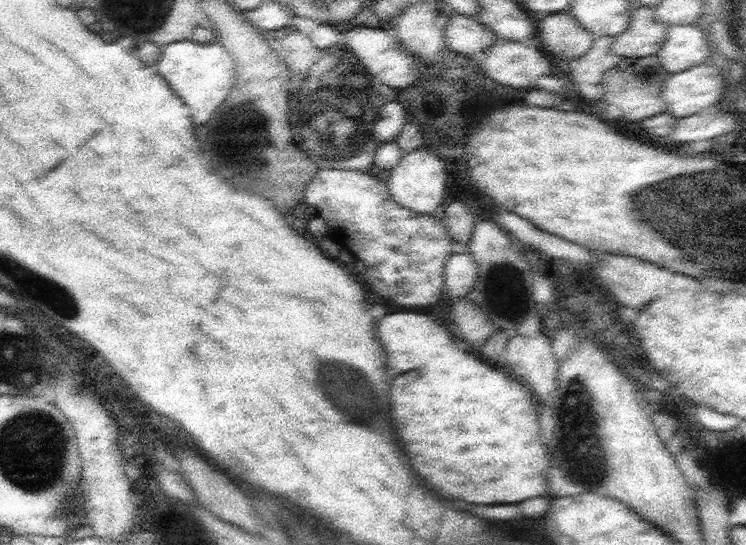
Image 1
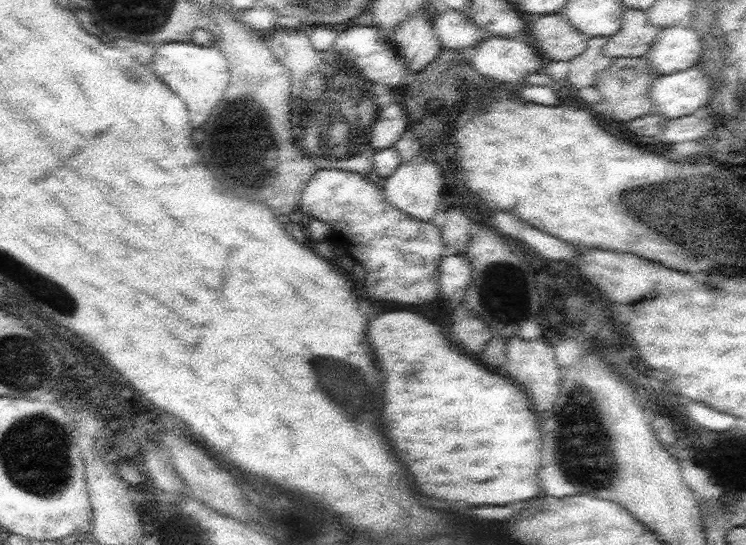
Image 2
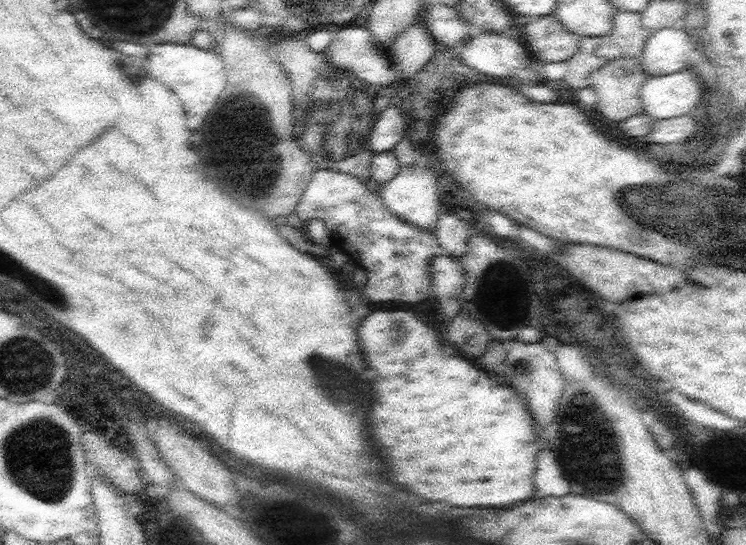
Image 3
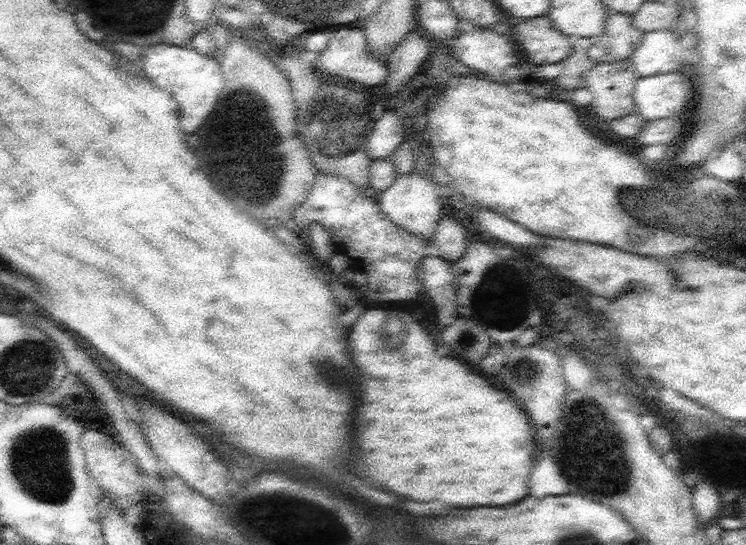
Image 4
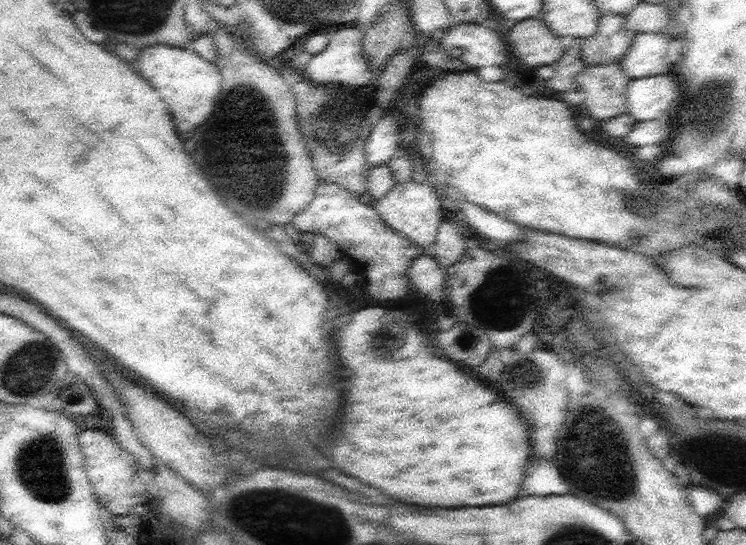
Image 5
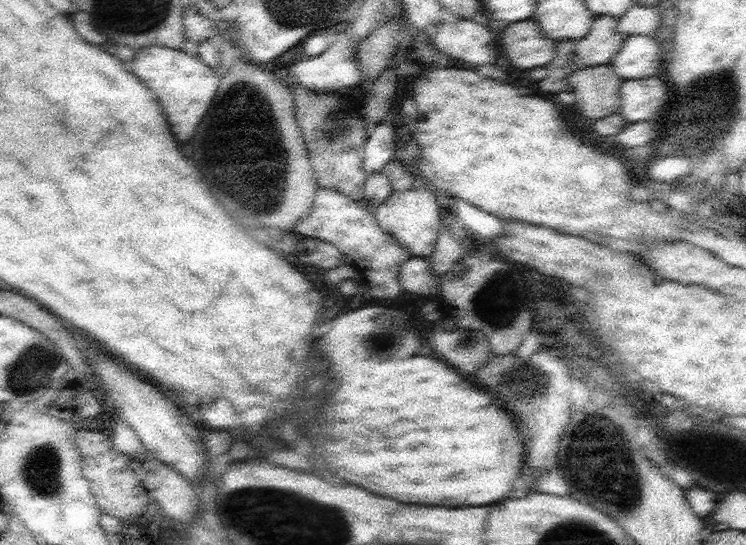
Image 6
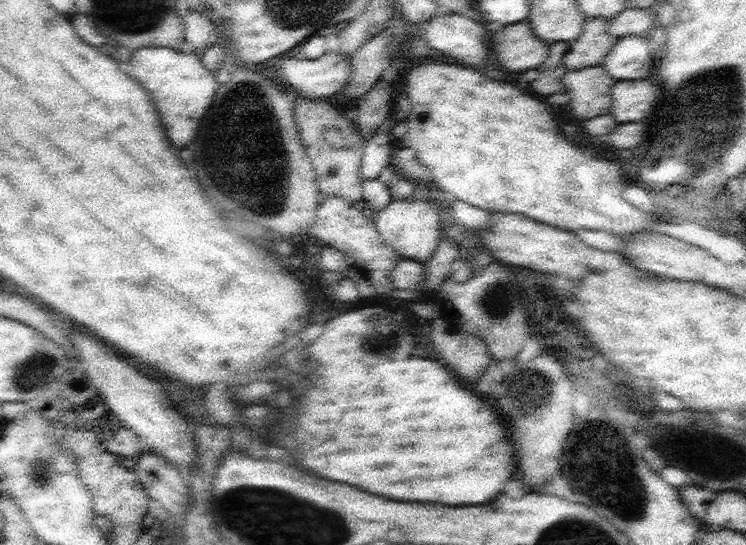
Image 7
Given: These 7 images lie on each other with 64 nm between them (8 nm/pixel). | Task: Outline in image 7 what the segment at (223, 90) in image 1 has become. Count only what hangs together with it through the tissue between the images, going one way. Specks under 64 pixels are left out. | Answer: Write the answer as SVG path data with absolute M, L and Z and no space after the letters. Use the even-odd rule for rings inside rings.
M141 48L131 56L127 70L147 92L151 92L171 146L177 150L187 146L193 140L205 112L211 108L211 100L219 88L215 74L207 70L201 64L201 58L197 58L191 50L175 52L171 48Z

